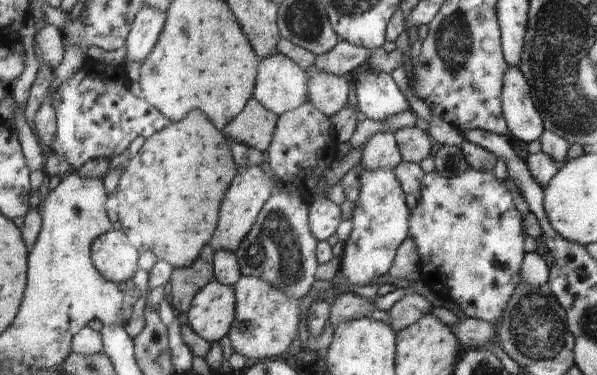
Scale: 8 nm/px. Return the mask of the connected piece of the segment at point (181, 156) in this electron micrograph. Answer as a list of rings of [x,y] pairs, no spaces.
[[[191,111],[186,118],[172,122],[162,131],[146,138],[140,150],[132,158],[113,195],[118,200],[115,216],[124,230],[138,238],[141,246],[151,250],[158,260],[165,260],[174,267],[187,268],[197,262],[203,247],[215,232],[221,200],[237,174],[237,166],[231,158],[231,148],[225,136],[213,126],[204,112]]]

